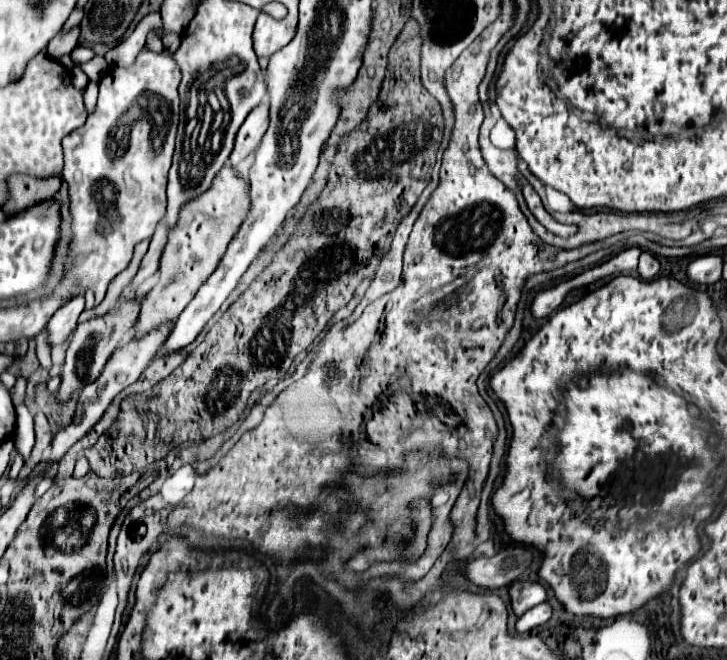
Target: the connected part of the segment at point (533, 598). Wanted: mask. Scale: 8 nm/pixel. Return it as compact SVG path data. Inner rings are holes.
M518 581L510 585L510 603L512 611L520 617L528 609L536 607L538 603L546 601L546 591L540 583L528 583L528 581Z

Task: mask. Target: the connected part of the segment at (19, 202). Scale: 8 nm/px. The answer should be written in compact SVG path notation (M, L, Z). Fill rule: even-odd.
M12 175L8 179L10 195L4 205L4 213L12 215L16 211L22 211L24 207L32 207L32 203L40 199L50 199L60 189L62 177L54 179L36 179L28 175Z

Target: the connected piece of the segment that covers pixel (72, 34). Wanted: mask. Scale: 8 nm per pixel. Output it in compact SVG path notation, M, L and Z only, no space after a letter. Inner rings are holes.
M80 25L72 27L70 31L62 31L50 41L46 53L54 59L60 59L62 55L70 55L72 49L78 45L78 37L80 37Z

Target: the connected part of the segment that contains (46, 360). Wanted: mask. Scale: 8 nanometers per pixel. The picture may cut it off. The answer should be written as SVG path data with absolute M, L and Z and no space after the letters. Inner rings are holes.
M46 328L36 337L36 353L40 365L47 371L52 367L51 348L46 341Z

